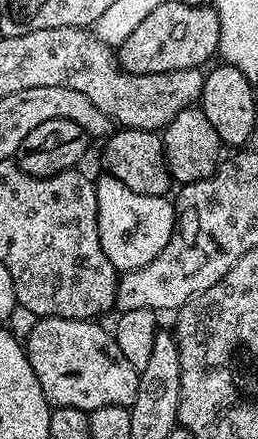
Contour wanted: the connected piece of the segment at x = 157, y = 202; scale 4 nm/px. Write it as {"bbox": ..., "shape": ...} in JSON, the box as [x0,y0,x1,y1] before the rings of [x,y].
{"bbox":[95,173,175,273],"shape":[[[106,173],[100,174],[95,179],[95,188],[97,189],[97,229],[101,237],[101,249],[105,249],[105,257],[113,261],[115,270],[122,273],[124,271],[136,271],[169,241],[175,232],[175,205],[170,198],[161,195],[146,195],[145,193],[133,193],[129,185],[121,185],[117,177]]]}

